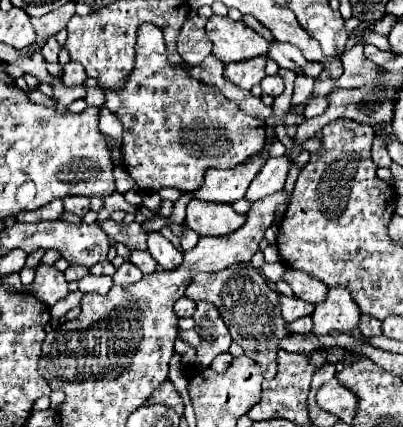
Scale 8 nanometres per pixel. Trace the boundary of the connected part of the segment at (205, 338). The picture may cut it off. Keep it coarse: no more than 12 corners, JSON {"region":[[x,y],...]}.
{"region":[[196,302],[202,336],[196,366],[206,368],[230,348],[232,336],[214,304]]}

